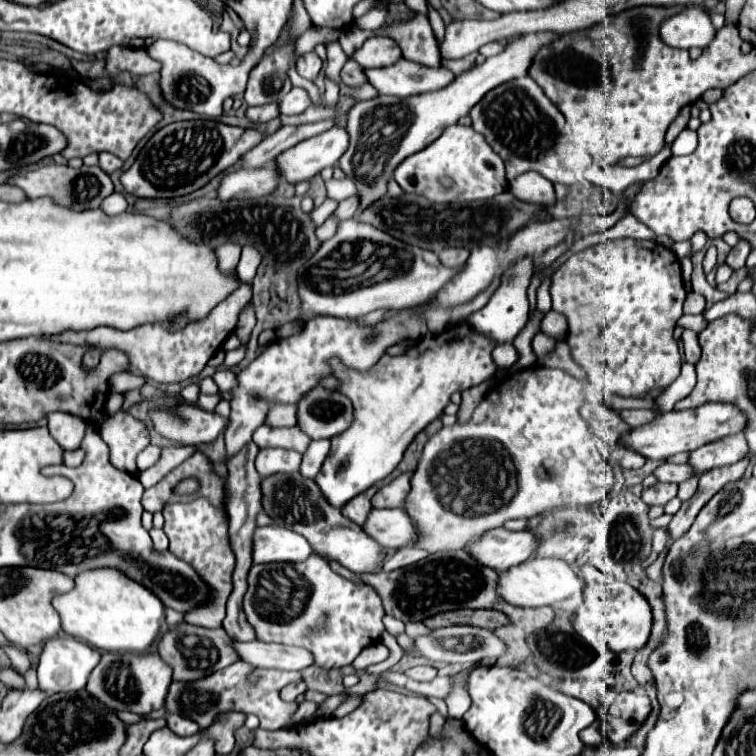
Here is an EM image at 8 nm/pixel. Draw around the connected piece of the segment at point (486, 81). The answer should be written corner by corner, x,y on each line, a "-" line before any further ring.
529,33
529,35
523,35
523,37
515,39
515,41
511,41
505,47
503,53
499,53
499,55
495,55
491,59
485,59
483,65
475,65
473,69
461,73
459,77
455,77
455,81
447,89
439,89
435,93
423,93
419,97
413,95
413,97
407,97
407,99
379,95
379,97
375,97
371,101
359,101
359,103
355,103
353,109
349,111
349,115
347,115
347,131
349,131
351,141
349,141
349,149
339,159
339,167
343,169
343,173
347,175
347,179
351,179
355,183
355,187
357,187
357,197
359,197
359,205
361,205
359,211
367,209
367,205
373,205
375,201
379,201
381,197
387,195
387,183
389,183
393,171
397,169
397,165
405,157
409,157
409,155
425,149
429,143
433,143
443,133
445,127
455,125
461,117
469,115
469,111
473,109
473,105
477,101
481,101
485,93
489,93
491,89
503,85
505,81
511,81
511,79
517,79
517,77
527,75
527,69
531,65
531,59
535,57
537,49
543,47
543,45
547,45
547,43
551,43
551,41
555,41
557,37
559,35
555,35
555,33

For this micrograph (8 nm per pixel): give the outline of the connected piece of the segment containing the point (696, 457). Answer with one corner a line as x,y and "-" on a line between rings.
737,433
733,437
725,437
725,439
707,443
703,447
691,451
689,453
689,463
695,465
695,471
701,475
709,469
737,463
739,459
745,457
745,453
749,453
747,441
745,441
743,433

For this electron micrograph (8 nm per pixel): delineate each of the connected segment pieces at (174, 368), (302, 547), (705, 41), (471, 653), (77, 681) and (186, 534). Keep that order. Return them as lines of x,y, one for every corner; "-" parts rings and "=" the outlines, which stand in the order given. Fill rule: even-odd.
239,281
239,287
221,301
205,319
187,323
179,331
171,331
171,323
147,323
139,325
131,331
119,331
111,327
95,327
91,331
63,331
59,335
43,335
47,341
59,341
59,343
73,343
73,345
93,345
95,351
87,351
85,359
99,359
103,349
121,349
129,357
131,369
141,373
147,379
159,381
159,383
177,383
195,377
207,361
221,349
223,341
235,331
241,309
251,301
251,285
=
259,527
253,537
253,563
295,563
305,561
313,553
309,541
285,527
=
687,7
661,25
661,39
667,45
679,49
705,49
715,39
715,33
717,29
711,23
709,11
705,11
703,7
=
453,625
453,627
435,629
427,637
417,637
415,639
415,647
421,651
423,659
445,661
445,663
463,663
467,667
479,663
485,657
499,659
507,651
505,643
495,635
495,631
491,631
491,629
479,629
479,627
467,627
467,625
=
51,639
45,643
41,657
39,657
39,689
43,689
45,693
59,693
59,691
79,691
87,685
87,677
91,675
91,669
95,669
95,665
99,663
99,651
89,647
83,641
77,639
=
197,497
193,501
187,501
187,503
169,503
165,509
163,509
163,515
165,515
165,533
169,537
169,551
175,553
179,559
187,561
189,565
193,565
195,569
199,569
199,575
215,589
215,601
209,603
209,607
197,607
195,611
189,611
185,615
185,621
187,623
193,623
193,625
201,625
201,627
221,627
221,621
225,617
225,603
229,593
231,593
231,575
233,575
233,569
235,569
235,555
231,551
231,543
229,543
229,519
227,519
227,511
225,511
225,503
223,507
215,507
211,505
211,501
207,501
207,497

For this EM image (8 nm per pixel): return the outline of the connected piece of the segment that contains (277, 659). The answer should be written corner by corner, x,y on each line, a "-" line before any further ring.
233,641
235,653
251,663
253,667
273,667
273,669
287,669
287,671
297,671
297,669
307,669
313,659
307,649
299,647
287,647
279,643
263,643
263,641

